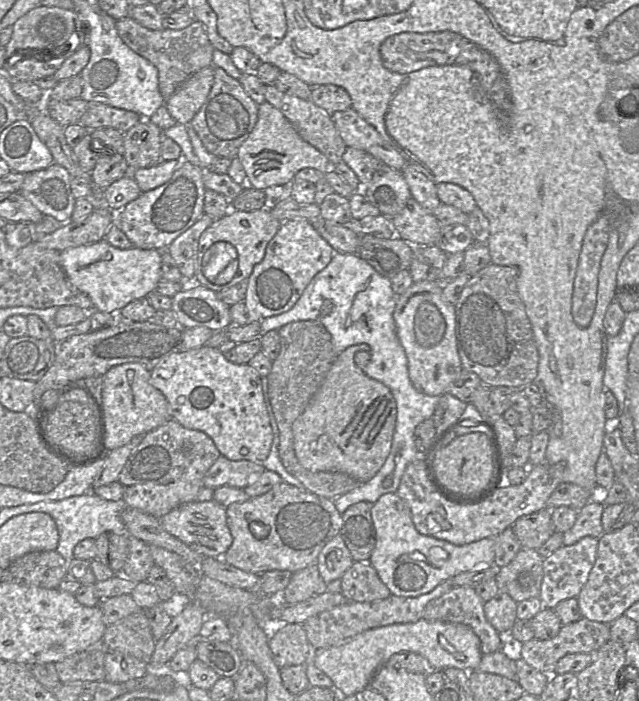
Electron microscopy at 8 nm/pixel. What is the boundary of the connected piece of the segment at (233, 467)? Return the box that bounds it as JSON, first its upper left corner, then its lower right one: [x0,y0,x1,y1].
[203,455,265,489]

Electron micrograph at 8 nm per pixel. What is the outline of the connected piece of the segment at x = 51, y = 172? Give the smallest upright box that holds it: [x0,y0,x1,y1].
[19,163,76,221]

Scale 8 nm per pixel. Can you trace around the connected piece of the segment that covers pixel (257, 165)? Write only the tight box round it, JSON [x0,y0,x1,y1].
[237,101,332,190]

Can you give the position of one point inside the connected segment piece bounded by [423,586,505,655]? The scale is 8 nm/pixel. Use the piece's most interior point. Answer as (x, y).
(462, 604)

